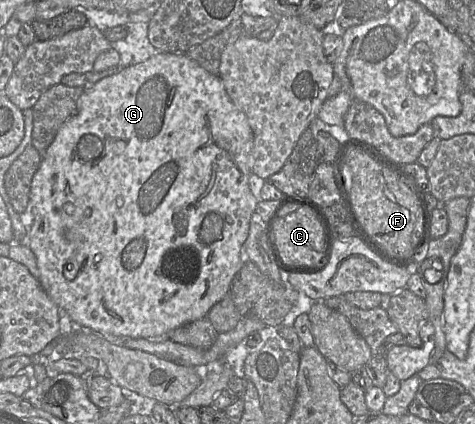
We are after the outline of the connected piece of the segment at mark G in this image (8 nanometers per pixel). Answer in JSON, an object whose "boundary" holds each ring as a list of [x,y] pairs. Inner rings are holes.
{"boundary":[[[158,52],[144,62],[130,65],[120,72],[104,77],[94,84],[84,87],[84,92],[77,102],[76,112],[60,127],[53,142],[42,156],[39,168],[35,172],[31,187],[29,209],[33,214],[33,224],[26,239],[26,245],[36,256],[37,266],[40,271],[39,282],[49,297],[58,305],[63,316],[70,318],[75,325],[89,327],[101,334],[128,336],[132,338],[146,338],[150,341],[164,342],[168,333],[190,322],[207,317],[209,310],[221,301],[230,289],[231,283],[242,266],[240,258],[241,248],[249,233],[250,223],[258,200],[253,196],[250,186],[250,152],[253,146],[253,134],[245,115],[234,105],[228,96],[219,75],[213,75],[202,68],[197,62],[186,56],[185,53]]]}

